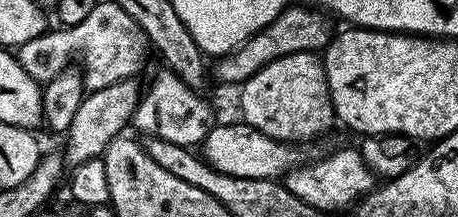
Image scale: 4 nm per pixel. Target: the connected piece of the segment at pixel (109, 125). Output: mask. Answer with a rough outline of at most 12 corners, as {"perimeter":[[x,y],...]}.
{"perimeter":[[124,77],[86,92],[64,138],[70,166],[126,132],[142,86]]}

